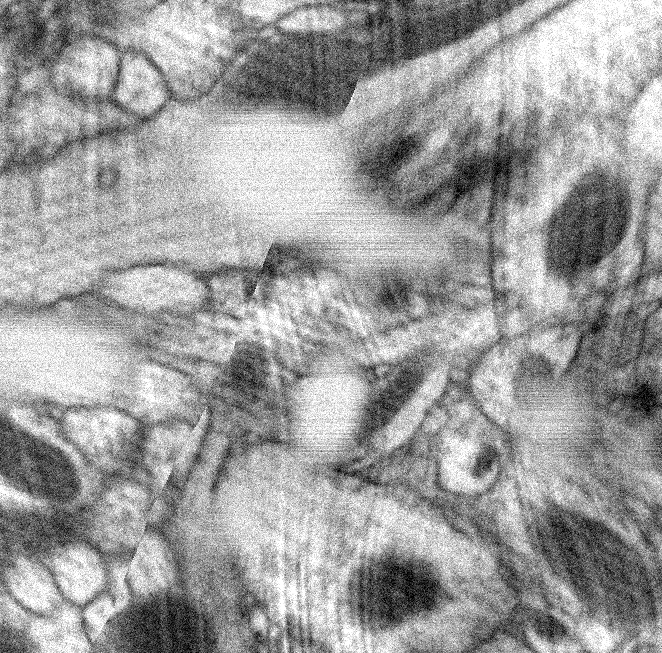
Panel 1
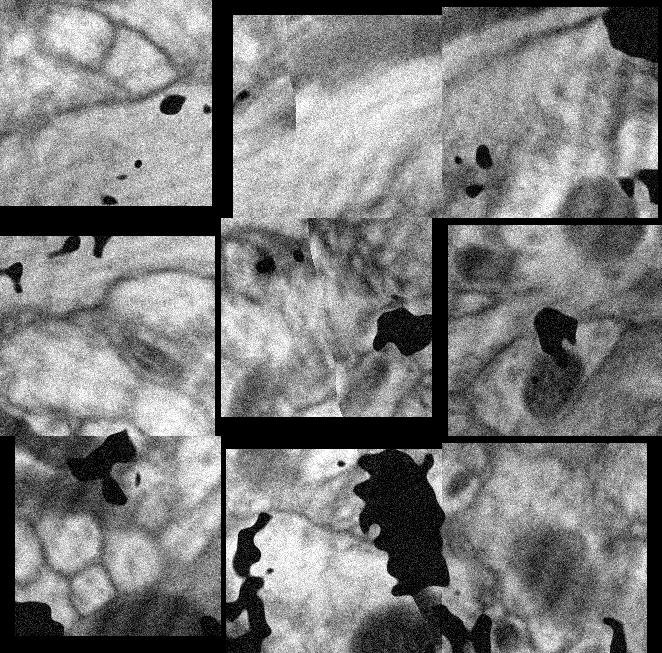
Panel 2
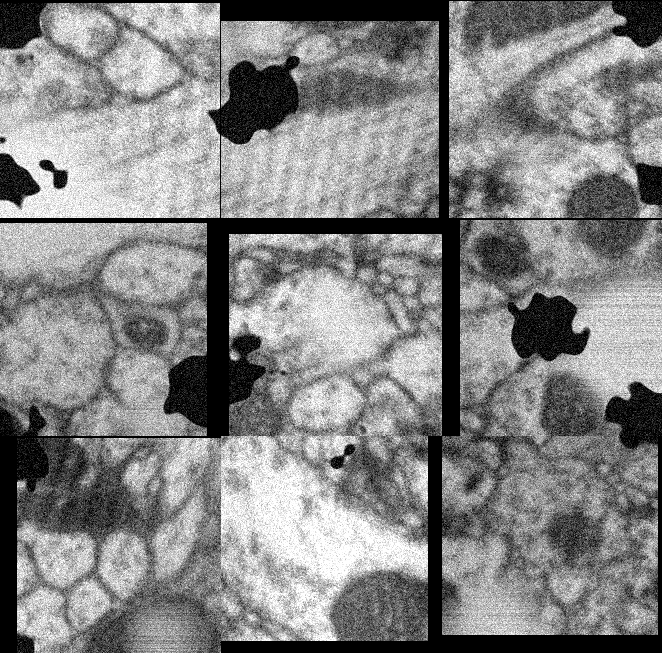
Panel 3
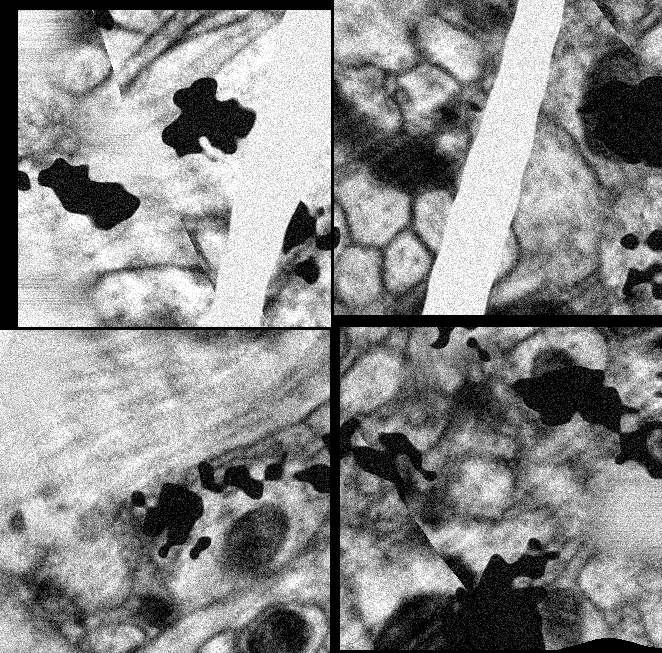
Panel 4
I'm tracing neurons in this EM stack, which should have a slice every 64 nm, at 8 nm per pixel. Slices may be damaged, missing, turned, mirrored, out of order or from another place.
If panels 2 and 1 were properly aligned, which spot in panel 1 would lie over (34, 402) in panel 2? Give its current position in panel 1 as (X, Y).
(15, 396)

